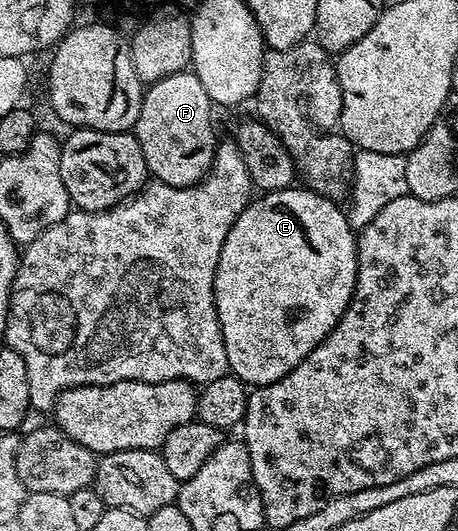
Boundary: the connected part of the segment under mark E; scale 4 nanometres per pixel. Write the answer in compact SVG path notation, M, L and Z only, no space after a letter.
M304 186L283 188L280 192L265 192L257 195L242 210L240 217L234 222L230 234L226 234L226 242L222 246L222 254L218 258L218 270L214 278L214 294L216 295L216 313L222 330L222 342L226 346L226 358L231 375L237 376L245 386L263 386L273 384L282 379L290 370L297 368L312 351L321 344L332 327L342 318L342 314L352 301L352 292L356 288L356 241L357 233L348 224L345 209L335 200L327 200L324 196Z

